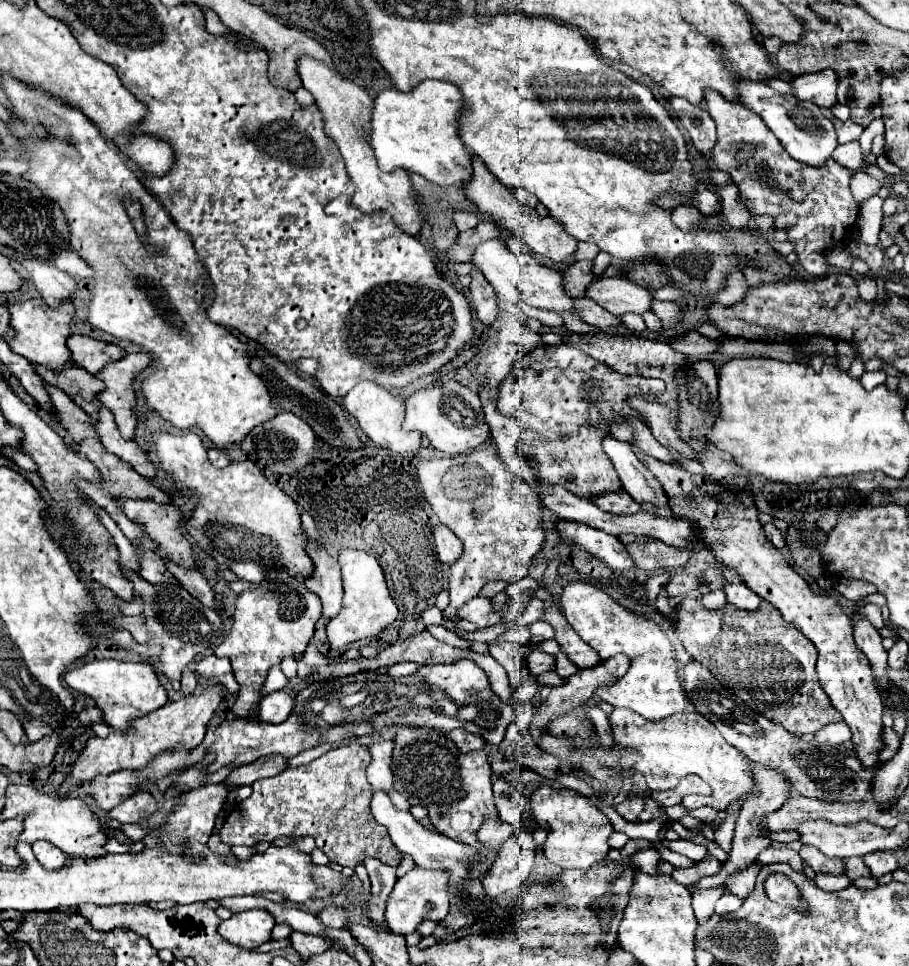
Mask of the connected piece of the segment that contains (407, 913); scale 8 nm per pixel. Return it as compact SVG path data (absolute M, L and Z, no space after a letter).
M412 868L404 878L398 878L398 882L394 884L394 890L388 896L386 902L386 922L388 928L394 934L410 934L416 930L416 926L420 924L420 920L434 920L440 922L442 916L448 914L448 872L430 872L424 868Z

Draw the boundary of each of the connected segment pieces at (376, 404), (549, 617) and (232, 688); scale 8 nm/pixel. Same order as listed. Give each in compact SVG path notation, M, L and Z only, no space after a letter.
M360 382L356 388L352 388L352 392L346 394L344 406L358 420L358 424L366 432L366 436L372 442L376 442L378 446L388 448L396 454L410 454L410 452L416 452L420 448L422 436L418 432L408 432L408 430L402 428L404 404L390 390L384 390L384 388L380 388L378 384L372 384L372 382Z
M544 604L544 614L542 620L550 622L556 630L556 642L560 644L560 648L570 656L570 660L580 666L580 668L594 668L598 664L602 664L602 658L598 656L598 652L594 648L590 648L574 630L572 626L566 622L566 618L560 614L556 604Z
M214 654L206 656L196 664L196 672L206 680L216 680L220 686L224 686L228 694L236 694L240 690L238 682L234 680L228 658L216 658Z

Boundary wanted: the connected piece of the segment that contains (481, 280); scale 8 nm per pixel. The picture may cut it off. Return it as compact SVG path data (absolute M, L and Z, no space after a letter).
M472 268L470 272L472 276L472 284L470 284L470 294L472 294L472 306L476 310L476 316L484 322L484 324L492 324L498 314L498 296L494 292L494 288L490 286L490 282L484 278L484 274L478 268Z

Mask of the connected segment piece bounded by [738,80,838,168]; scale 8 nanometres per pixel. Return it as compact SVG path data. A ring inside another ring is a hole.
M740 80L738 92L740 92L744 106L756 112L764 120L764 124L774 132L774 136L782 142L784 150L794 160L814 166L814 168L822 168L826 160L832 158L832 152L838 148L838 136L836 136L832 120L828 120L828 116L822 114L818 106L798 100L794 96L782 96L770 86L752 82L752 80Z

